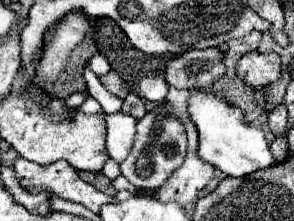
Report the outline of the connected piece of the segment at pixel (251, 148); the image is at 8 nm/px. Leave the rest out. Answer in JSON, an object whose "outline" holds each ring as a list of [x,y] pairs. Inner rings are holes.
{"outline":[[[193,93],[189,99],[189,115],[199,131],[199,157],[221,169],[225,175],[245,177],[249,173],[275,165],[275,157],[269,151],[263,131],[249,127],[243,121],[241,109],[227,105],[221,95]]]}

